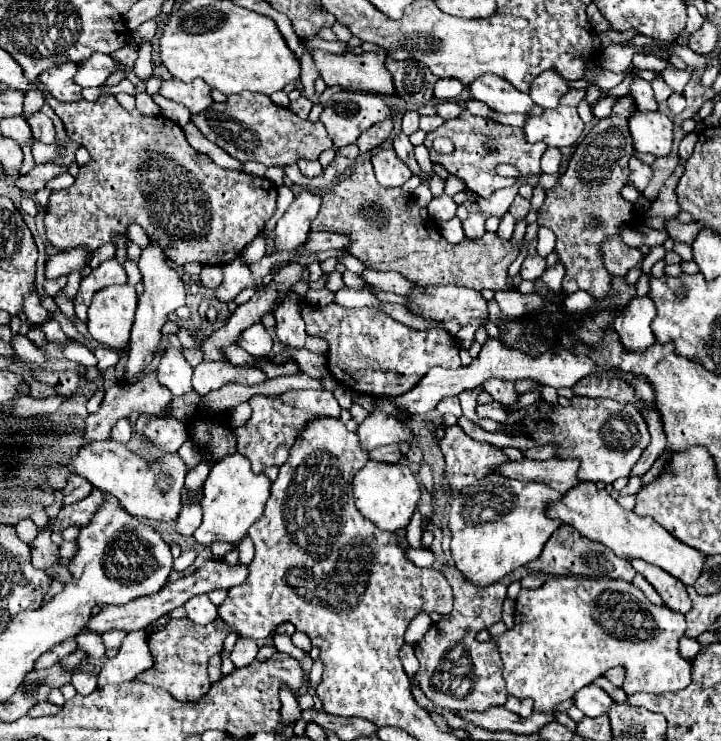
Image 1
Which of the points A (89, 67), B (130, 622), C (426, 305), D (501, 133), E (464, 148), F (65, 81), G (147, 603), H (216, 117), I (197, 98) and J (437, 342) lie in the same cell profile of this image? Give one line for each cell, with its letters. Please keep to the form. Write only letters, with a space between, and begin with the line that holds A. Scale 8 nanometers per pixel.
A
B G
C
D E
F
H
I
J

